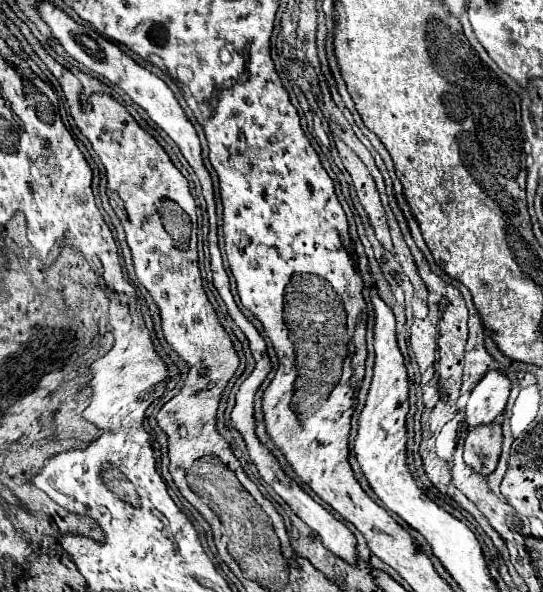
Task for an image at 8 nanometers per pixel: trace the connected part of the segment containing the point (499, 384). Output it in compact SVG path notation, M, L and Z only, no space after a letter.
M489 370L469 394L469 400L465 404L467 424L471 428L479 424L491 424L505 410L509 390L511 380L497 370Z

